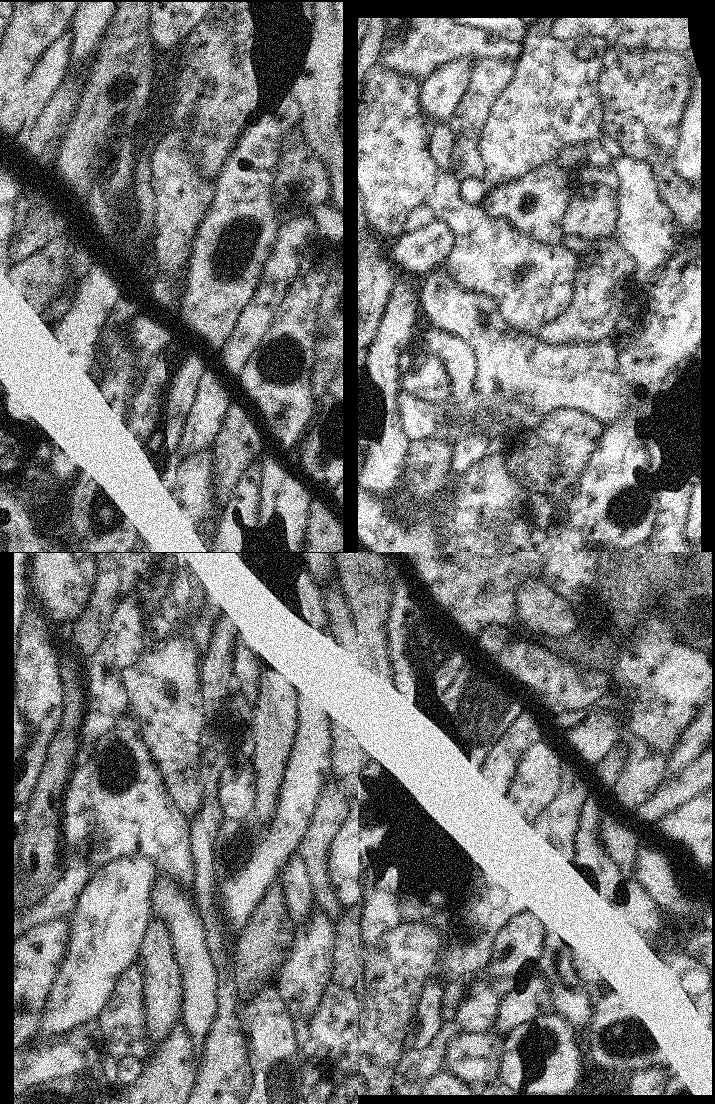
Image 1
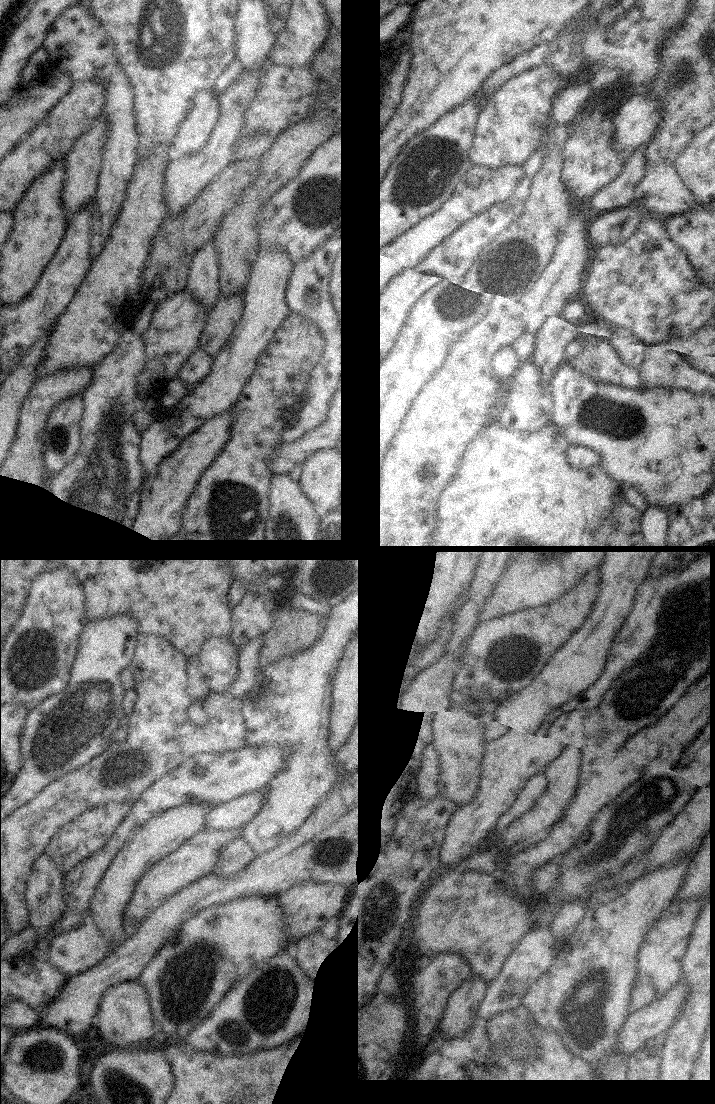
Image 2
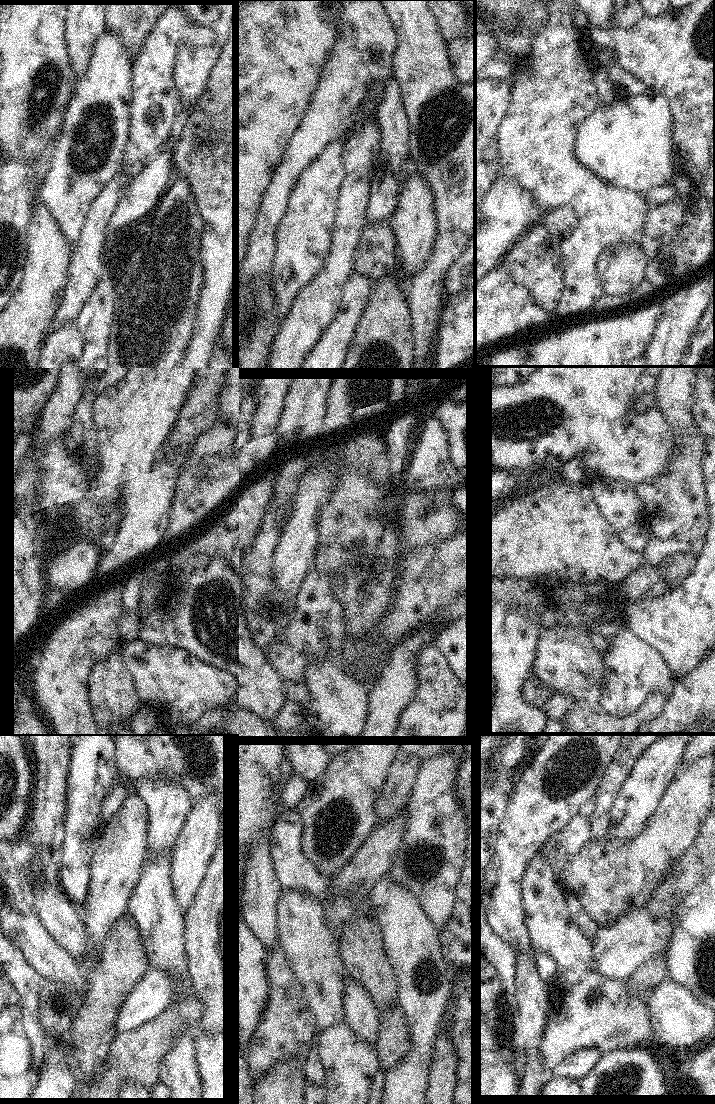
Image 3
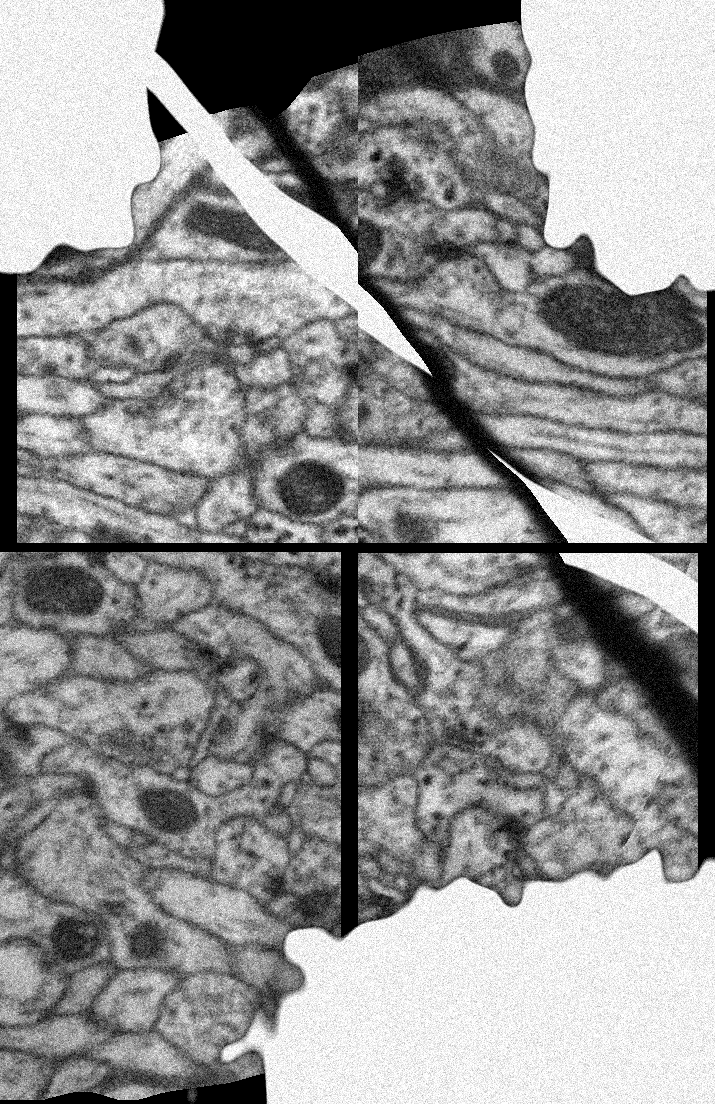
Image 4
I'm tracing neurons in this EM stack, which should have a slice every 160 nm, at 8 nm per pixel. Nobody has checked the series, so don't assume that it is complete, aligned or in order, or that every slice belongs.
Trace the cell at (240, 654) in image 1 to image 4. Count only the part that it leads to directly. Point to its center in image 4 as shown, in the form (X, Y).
(129, 568)

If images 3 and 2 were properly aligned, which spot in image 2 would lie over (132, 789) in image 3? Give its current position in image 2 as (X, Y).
(93, 41)

